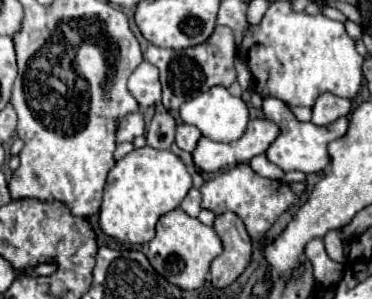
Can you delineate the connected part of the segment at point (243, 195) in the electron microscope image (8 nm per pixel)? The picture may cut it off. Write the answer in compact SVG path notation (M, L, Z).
M237 164L225 172L215 174L215 178L211 178L203 184L201 194L203 194L203 202L201 202L203 208L207 208L215 214L235 212L243 220L243 224L253 240L261 240L265 236L265 232L277 222L277 218L299 202L299 198L293 194L289 184L259 176L251 170L249 164Z

